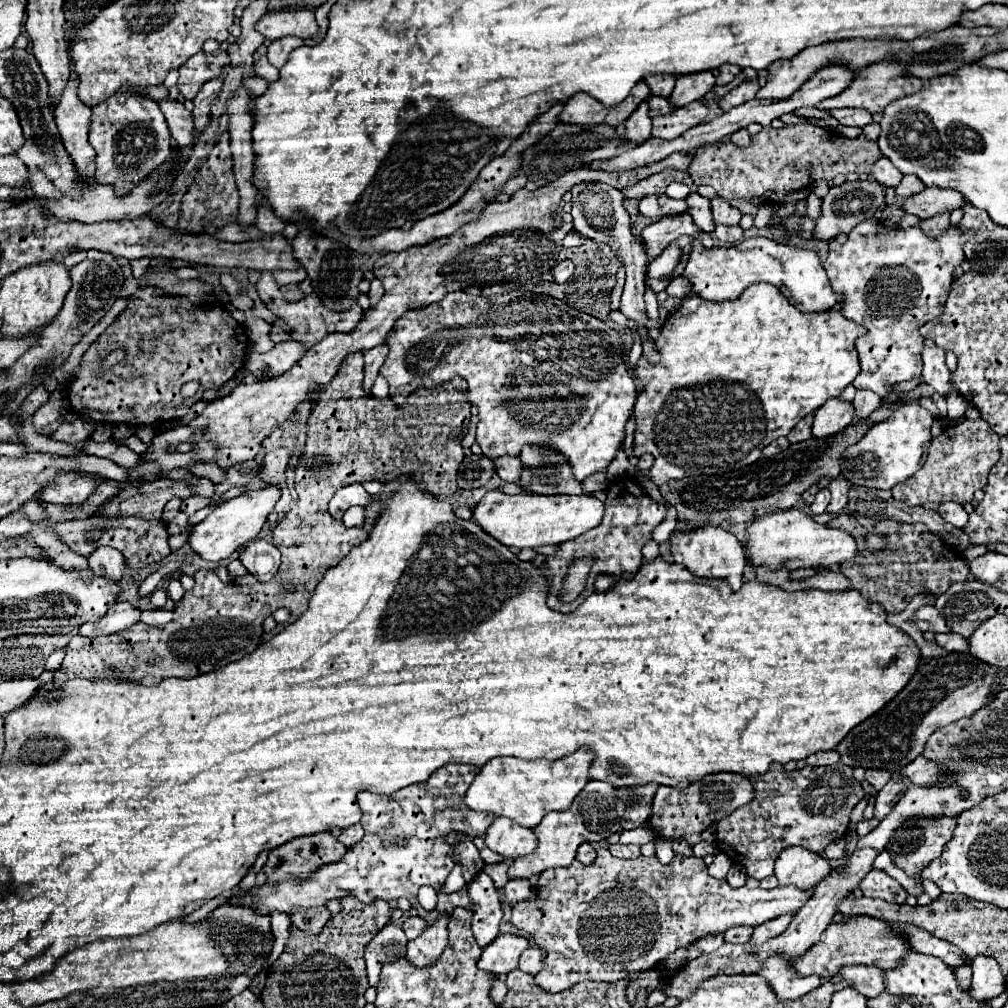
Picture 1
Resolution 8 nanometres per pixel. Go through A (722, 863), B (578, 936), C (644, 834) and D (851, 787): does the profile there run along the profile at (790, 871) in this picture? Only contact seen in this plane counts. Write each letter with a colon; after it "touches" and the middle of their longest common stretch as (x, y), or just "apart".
A: apart
B: touches (797, 887)
C: apart
D: touches (790, 846)

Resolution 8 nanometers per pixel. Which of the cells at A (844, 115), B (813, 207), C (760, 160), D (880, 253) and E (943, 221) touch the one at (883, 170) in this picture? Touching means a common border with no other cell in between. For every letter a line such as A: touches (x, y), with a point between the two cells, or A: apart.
A: apart
B: apart
C: touches (874, 162)
D: apart
E: apart

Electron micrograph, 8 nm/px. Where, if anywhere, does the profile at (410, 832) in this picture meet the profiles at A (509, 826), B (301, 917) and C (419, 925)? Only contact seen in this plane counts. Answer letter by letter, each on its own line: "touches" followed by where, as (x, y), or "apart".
A: touches (488, 826)
B: touches (306, 908)
C: touches (423, 918)

